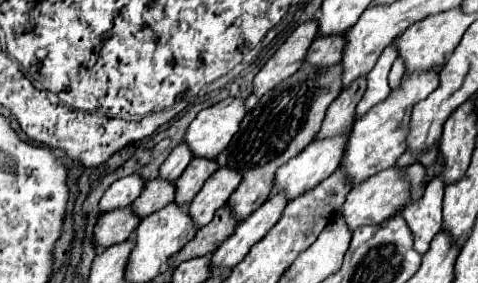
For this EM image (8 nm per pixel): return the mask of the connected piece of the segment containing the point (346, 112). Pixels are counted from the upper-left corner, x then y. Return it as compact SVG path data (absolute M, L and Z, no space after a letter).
M367 77L355 79L355 83L351 83L351 87L341 91L341 95L329 105L325 121L321 125L321 131L319 131L317 139L341 135L341 133L345 133L353 125L355 107L361 101L365 89L367 89Z

